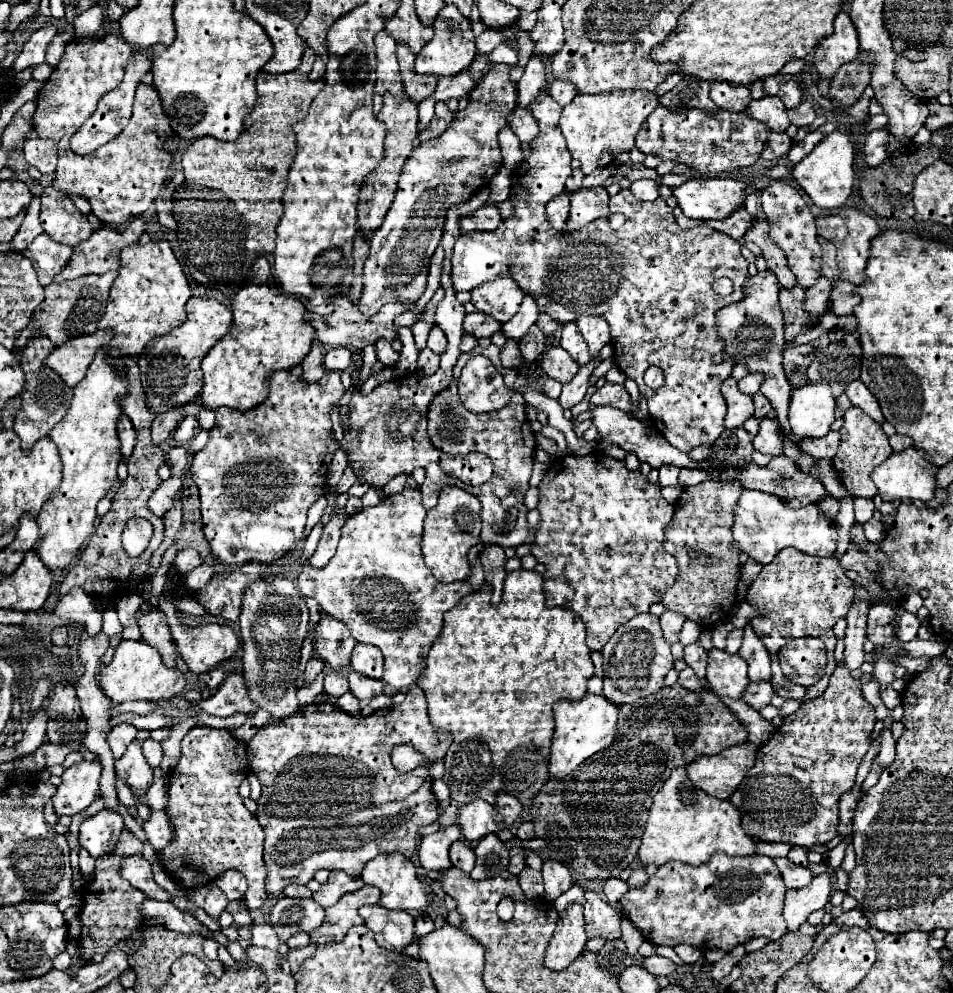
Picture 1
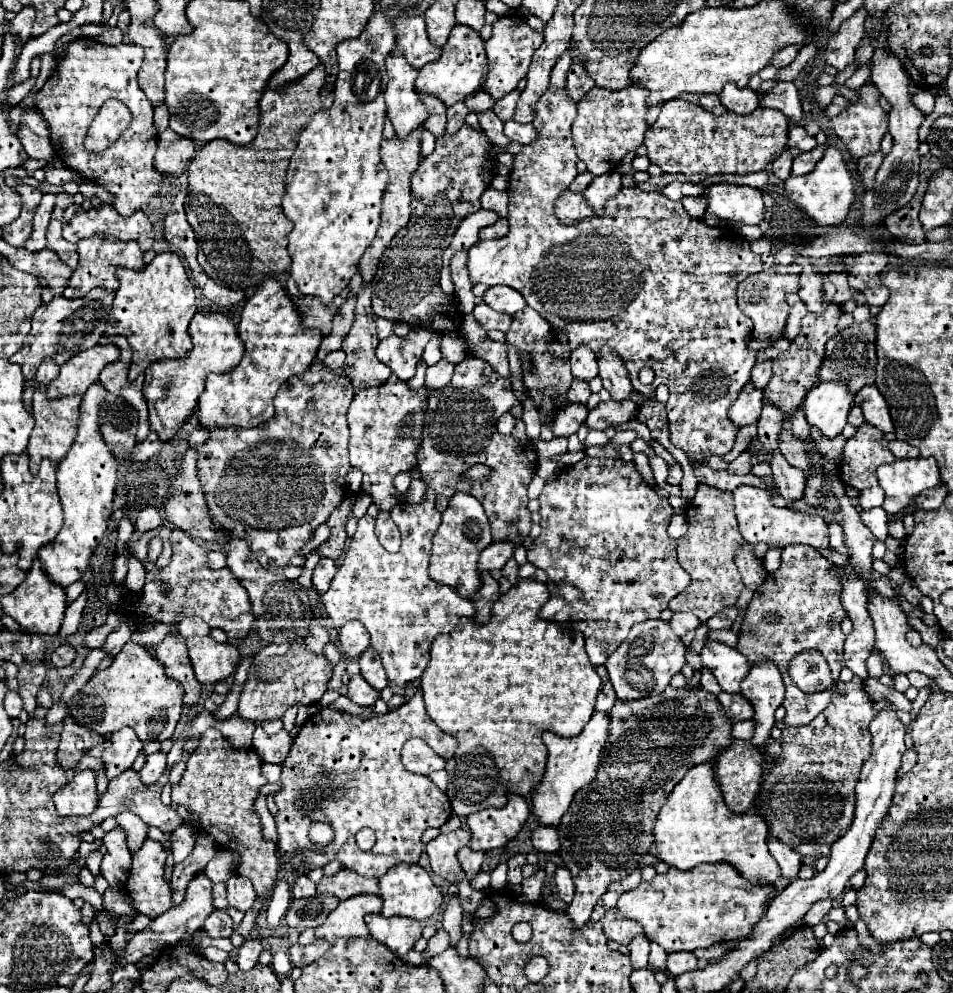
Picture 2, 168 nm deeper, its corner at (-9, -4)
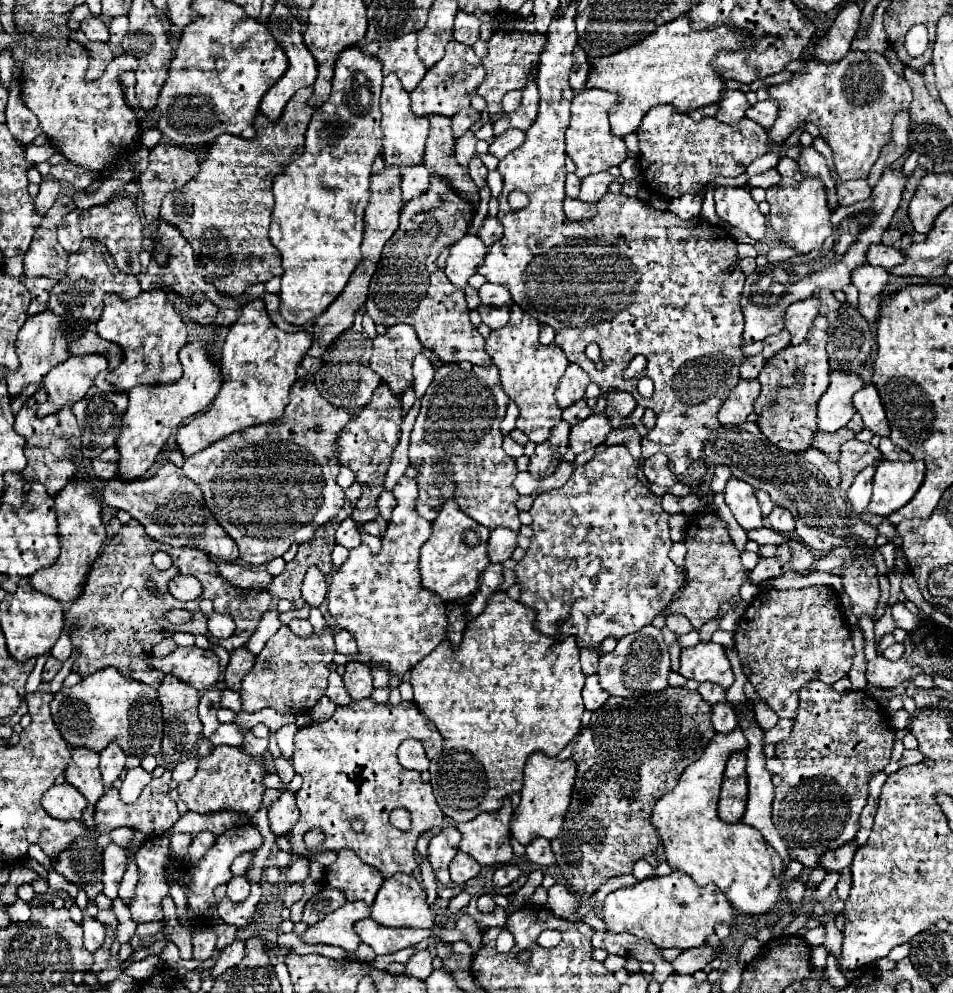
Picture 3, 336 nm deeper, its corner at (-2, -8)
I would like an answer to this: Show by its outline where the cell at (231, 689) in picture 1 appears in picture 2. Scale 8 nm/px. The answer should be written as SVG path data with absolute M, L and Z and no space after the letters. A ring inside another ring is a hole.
M304 642L292 644L268 644L260 654L254 656L248 680L240 692L238 716L250 722L282 718L286 708L292 704L314 704L326 692L326 682L332 676L332 666L324 656L312 656L306 652Z

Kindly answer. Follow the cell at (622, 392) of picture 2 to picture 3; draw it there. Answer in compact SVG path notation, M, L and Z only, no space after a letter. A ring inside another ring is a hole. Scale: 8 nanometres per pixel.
M611 392L611 396L607 396L607 408L605 408L605 416L609 418L609 424L613 428L621 428L625 424L625 418L629 418L629 414L635 410L635 398L631 394L625 392Z

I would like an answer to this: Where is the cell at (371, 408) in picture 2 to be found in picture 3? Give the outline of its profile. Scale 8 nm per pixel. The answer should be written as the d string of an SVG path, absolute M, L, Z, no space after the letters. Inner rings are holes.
M381 384L373 394L371 404L367 404L367 408L363 408L363 412L359 412L359 416L355 416L355 420L349 420L347 428L343 428L343 432L337 440L337 444L341 446L339 462L343 466L351 468L355 472L357 482L363 486L363 494L351 514L351 518L357 526L363 526L365 522L375 520L379 514L377 496L383 492L383 478L389 468L391 454L401 438L401 422L403 422L401 396L393 396L393 392L385 384Z

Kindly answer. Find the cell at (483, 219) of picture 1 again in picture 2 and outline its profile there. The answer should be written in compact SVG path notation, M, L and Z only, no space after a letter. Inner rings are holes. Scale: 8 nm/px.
M500 218L496 224L484 226L480 230L480 238L502 238L506 234L508 234L508 222L506 222L506 218Z

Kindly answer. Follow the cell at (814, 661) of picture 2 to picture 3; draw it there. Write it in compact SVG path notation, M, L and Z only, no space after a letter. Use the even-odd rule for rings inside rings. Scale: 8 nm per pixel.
M811 682L807 684L807 688L803 688L803 692L799 692L799 708L797 708L797 716L793 720L793 730L791 730L791 736L777 742L775 744L775 756L779 760L783 760L783 772L781 774L775 774L773 776L773 792L775 792L775 800L773 800L773 820L775 820L775 826L779 828L779 834L783 836L783 840L787 842L787 848L789 848L789 854L791 858L799 860L805 868L815 868L819 866L821 862L821 856L827 852L827 850L837 850L845 844L849 844L857 830L859 830L859 814L863 810L863 806L867 804L867 784L871 780L871 776L879 770L883 770L887 764L889 764L889 758L891 758L891 752L893 752L893 742L895 742L895 736L893 736L893 728L883 712L883 708L879 706L879 702L871 700L865 692L857 692L857 690L851 690L851 692L835 692L831 686L823 684L823 682Z

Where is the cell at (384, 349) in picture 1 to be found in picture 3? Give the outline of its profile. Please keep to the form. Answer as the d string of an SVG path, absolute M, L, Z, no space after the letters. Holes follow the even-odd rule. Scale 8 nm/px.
M409 324L389 326L385 334L373 338L371 370L383 378L395 396L401 396L409 386L413 386L411 364L413 358L423 352L415 330Z

